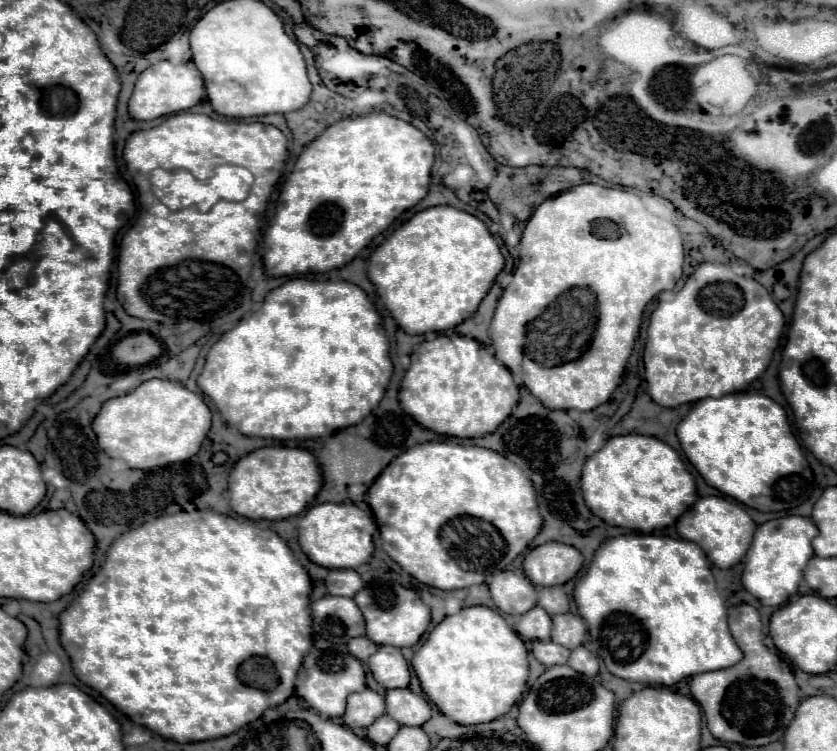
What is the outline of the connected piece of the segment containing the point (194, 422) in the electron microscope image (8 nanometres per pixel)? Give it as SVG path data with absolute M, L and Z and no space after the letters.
M148 380L126 396L106 400L92 422L92 430L98 436L98 446L110 458L126 462L128 468L150 470L192 458L210 430L210 418L204 400L180 382Z

